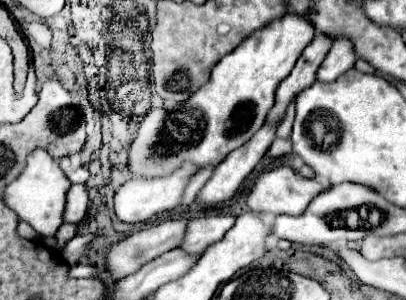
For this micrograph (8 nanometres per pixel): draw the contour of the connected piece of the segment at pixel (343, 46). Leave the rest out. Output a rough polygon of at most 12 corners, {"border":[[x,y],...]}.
{"border":[[334,41],[318,81],[334,81],[356,63],[352,41]]}

